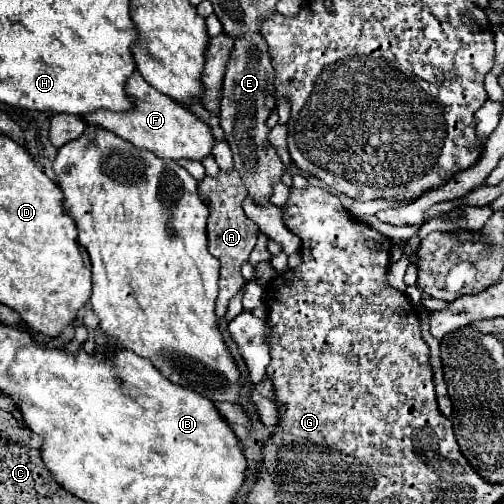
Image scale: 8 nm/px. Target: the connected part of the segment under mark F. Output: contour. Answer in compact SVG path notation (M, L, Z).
M137 71L125 83L125 91L133 99L131 111L91 111L91 115L83 115L85 123L103 127L119 135L121 139L127 139L135 147L153 151L163 159L201 161L203 157L211 155L215 137L211 129L201 119L197 119L189 109L175 103L171 97L155 91L155 87L151 87Z

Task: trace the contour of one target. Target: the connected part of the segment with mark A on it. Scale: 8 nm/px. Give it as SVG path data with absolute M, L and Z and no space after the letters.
M219 171L217 177L205 175L205 179L199 183L199 195L209 199L209 219L207 219L207 237L209 237L209 253L219 259L221 263L221 277L219 277L219 297L215 303L215 315L223 317L227 311L229 301L239 293L239 289L245 285L245 279L241 275L241 265L249 259L249 253L253 251L257 243L257 225L245 217L241 203L247 197L247 189L243 187L243 181L239 179L239 173L233 171Z

